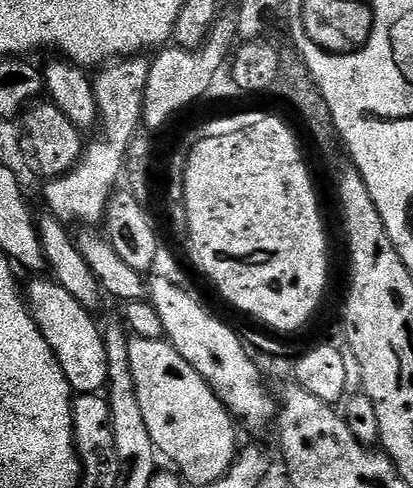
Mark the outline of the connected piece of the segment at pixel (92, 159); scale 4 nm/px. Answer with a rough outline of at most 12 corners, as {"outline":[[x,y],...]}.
{"outline":[[149,61],[94,76],[104,140],[43,185],[47,211],[98,225],[143,118]]}

